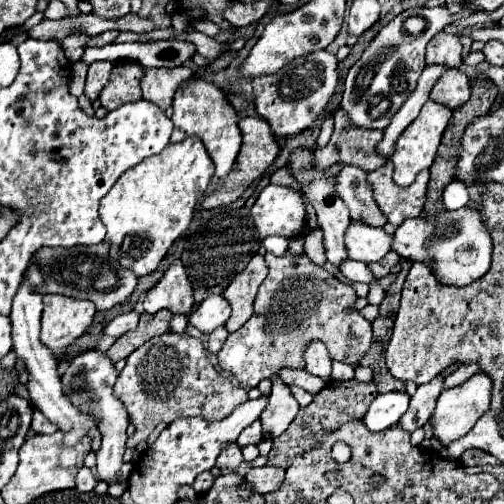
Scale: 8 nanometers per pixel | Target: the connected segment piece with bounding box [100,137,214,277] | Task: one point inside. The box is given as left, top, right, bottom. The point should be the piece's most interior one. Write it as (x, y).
(150, 207)

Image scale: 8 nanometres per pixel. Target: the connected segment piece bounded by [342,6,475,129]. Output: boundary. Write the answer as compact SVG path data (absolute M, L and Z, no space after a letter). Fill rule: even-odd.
M468 6L456 15L450 15L446 7L434 7L434 9L416 7L416 9L406 9L398 17L394 17L386 27L382 27L378 31L378 35L372 39L372 43L366 47L362 57L358 59L358 63L354 63L354 67L348 71L348 77L344 81L346 89L344 89L344 97L342 97L342 109L348 113L350 121L358 127L386 129L390 119L394 117L394 113L402 107L406 97L416 89L416 81L426 67L424 51L426 51L428 41L432 41L436 37L436 33L440 33L446 27L446 23L452 23L454 19L467 18L474 13L475 11ZM412 15L426 19L426 29L418 37L412 37L404 31L404 21ZM382 97L386 97L390 101L390 107L384 113L384 119L372 119L370 109L374 105L378 105L378 101Z

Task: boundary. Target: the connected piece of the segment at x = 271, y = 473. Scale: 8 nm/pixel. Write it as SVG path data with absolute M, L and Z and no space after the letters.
M266 465L266 467L252 467L246 473L246 481L252 485L252 489L260 495L266 495L270 491L276 491L284 481L284 469Z

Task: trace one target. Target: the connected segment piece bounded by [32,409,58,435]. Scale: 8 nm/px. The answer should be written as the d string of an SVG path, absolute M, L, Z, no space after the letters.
M34 409L34 417L32 417L32 429L36 431L36 433L54 433L58 427L54 425L54 423L50 423L38 409Z

